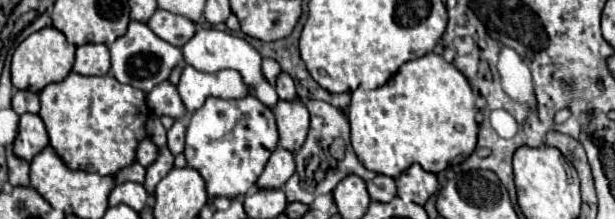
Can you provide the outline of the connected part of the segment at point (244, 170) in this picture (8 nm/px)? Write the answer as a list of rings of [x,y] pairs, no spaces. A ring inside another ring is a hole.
[[[254,95],[242,99],[208,97],[206,103],[194,111],[190,125],[186,127],[184,155],[188,165],[204,177],[210,197],[238,197],[256,187],[256,181],[276,147],[278,129],[274,113]]]

